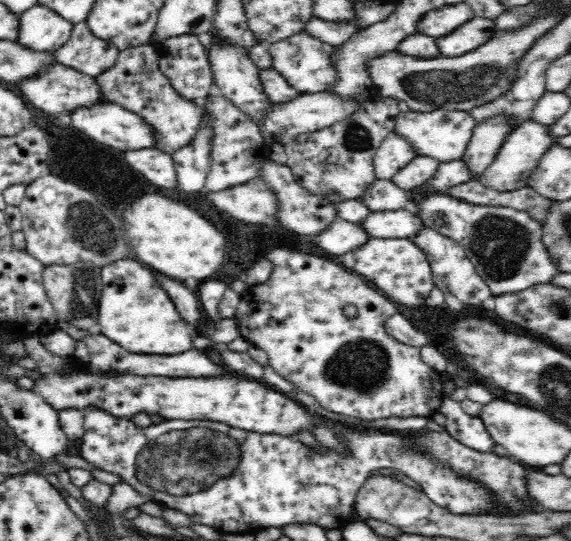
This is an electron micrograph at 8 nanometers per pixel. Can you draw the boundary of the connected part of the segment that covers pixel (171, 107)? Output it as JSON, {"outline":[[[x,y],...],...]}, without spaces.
{"outline":[[[152,43],[126,47],[120,50],[115,65],[99,75],[97,81],[111,103],[145,116],[161,138],[161,145],[157,148],[172,153],[176,147],[185,145],[193,137],[202,114],[202,106],[199,100],[185,97],[173,86],[167,74],[161,71],[160,56],[158,48]]]}

